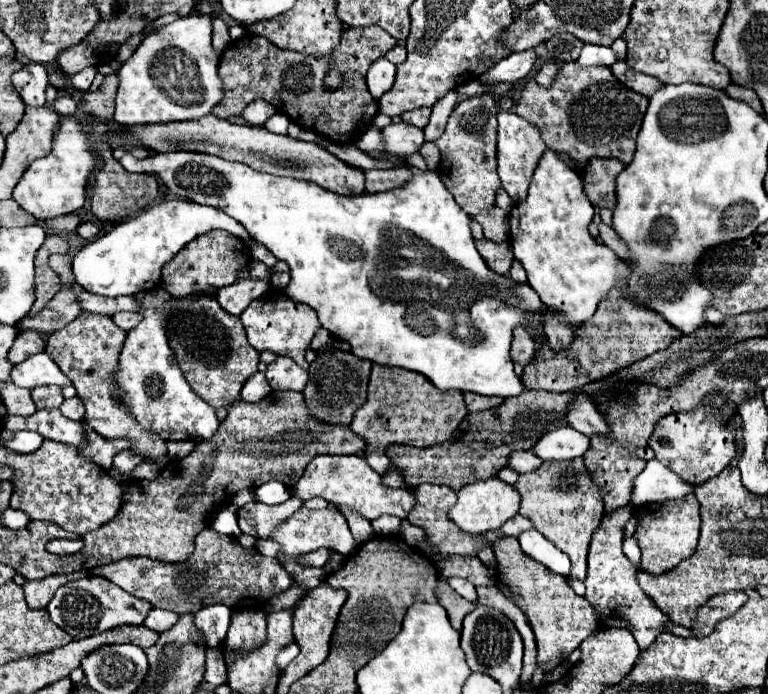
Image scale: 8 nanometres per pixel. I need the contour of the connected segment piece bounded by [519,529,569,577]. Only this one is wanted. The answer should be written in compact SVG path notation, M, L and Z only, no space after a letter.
M531 529L521 533L519 543L529 557L543 563L553 573L559 573L563 577L569 575L569 557L563 551L559 551L555 545L551 545L539 531Z

